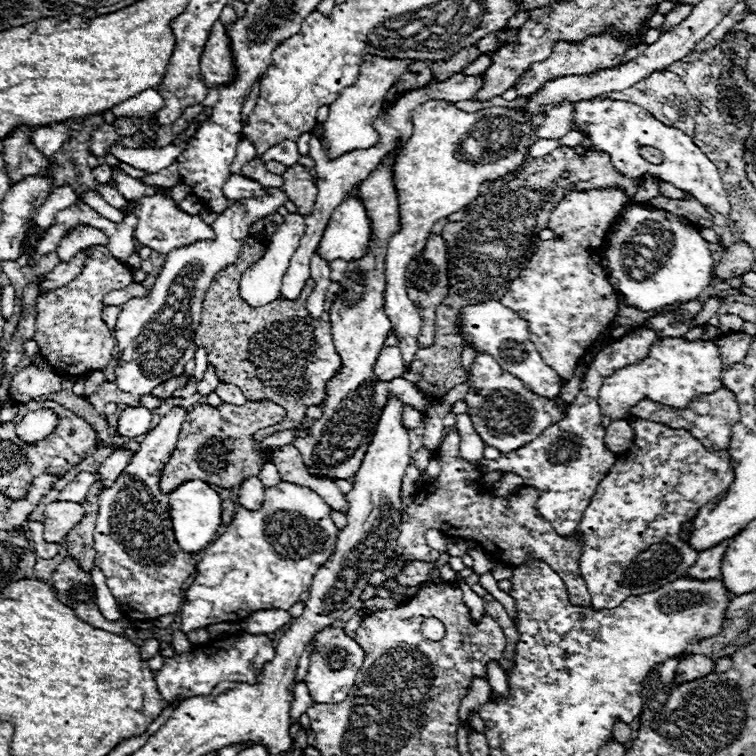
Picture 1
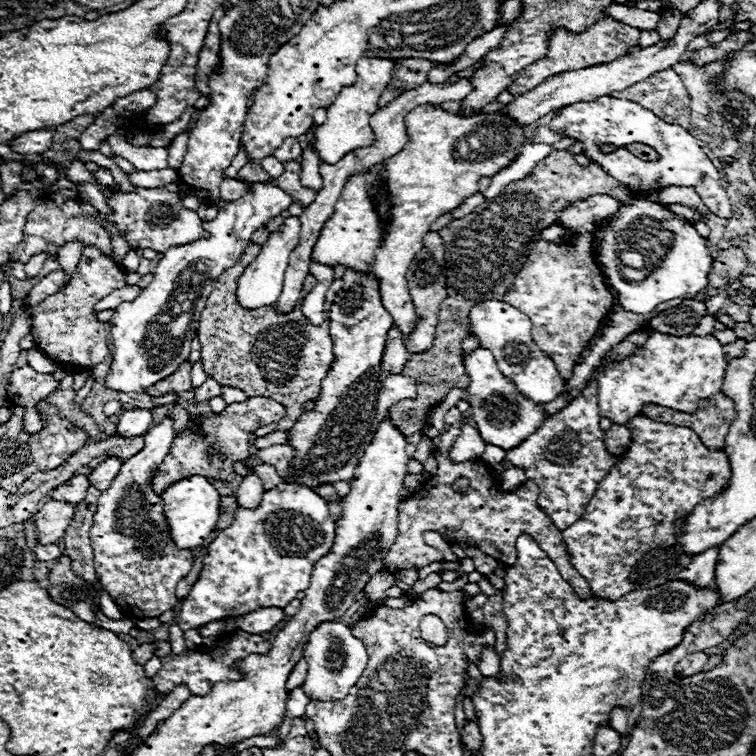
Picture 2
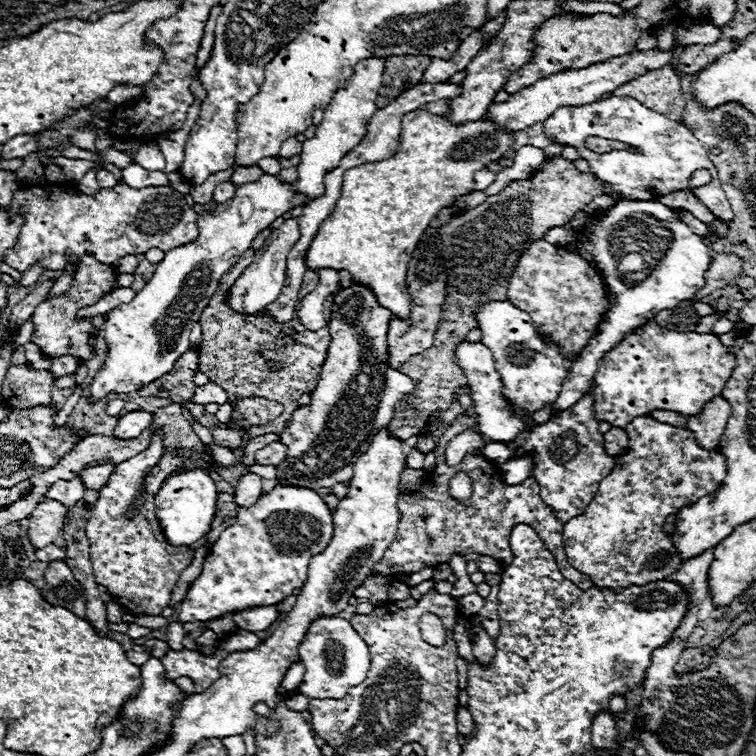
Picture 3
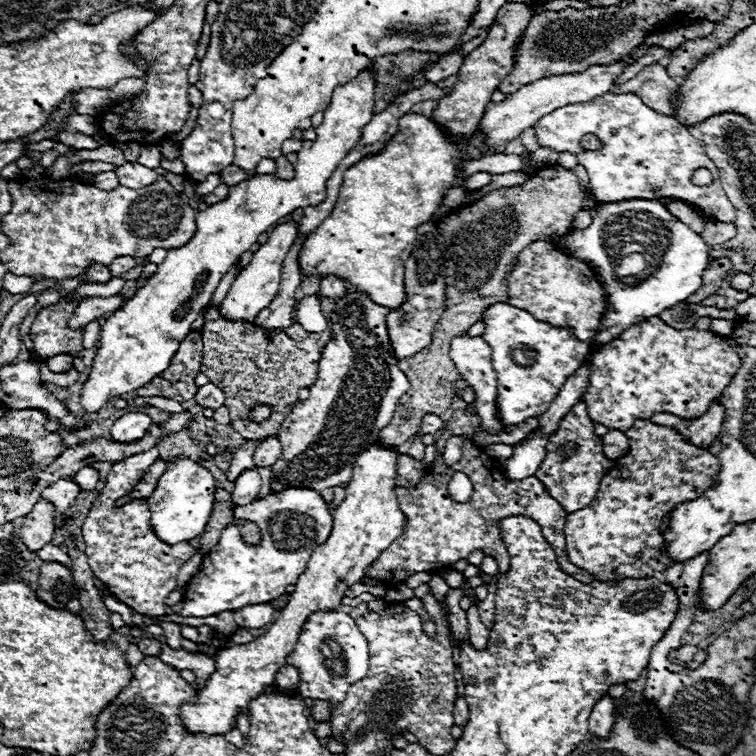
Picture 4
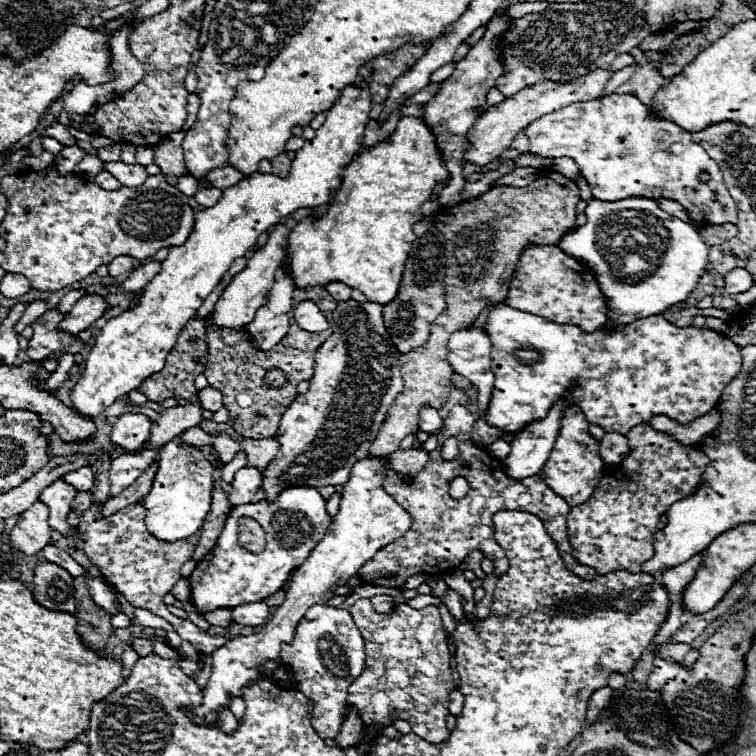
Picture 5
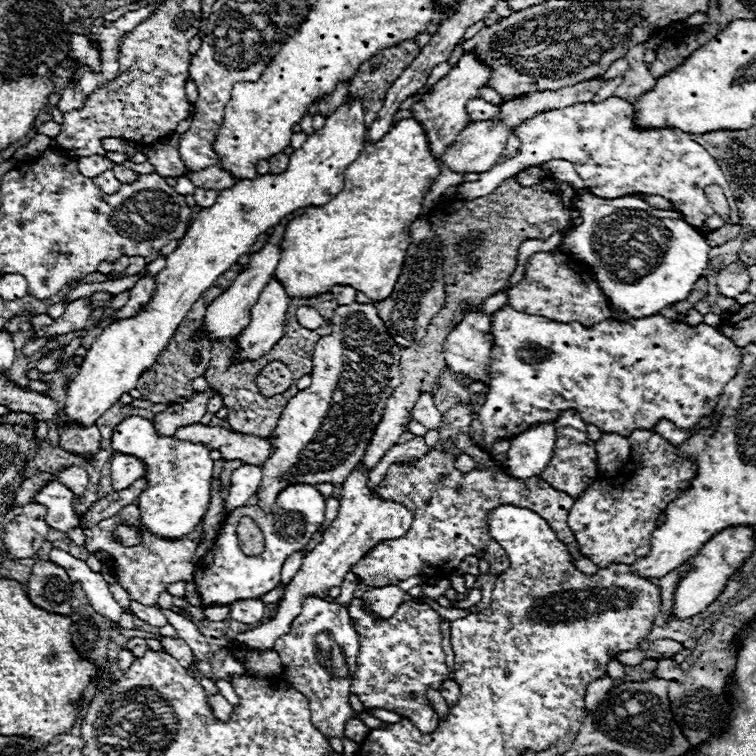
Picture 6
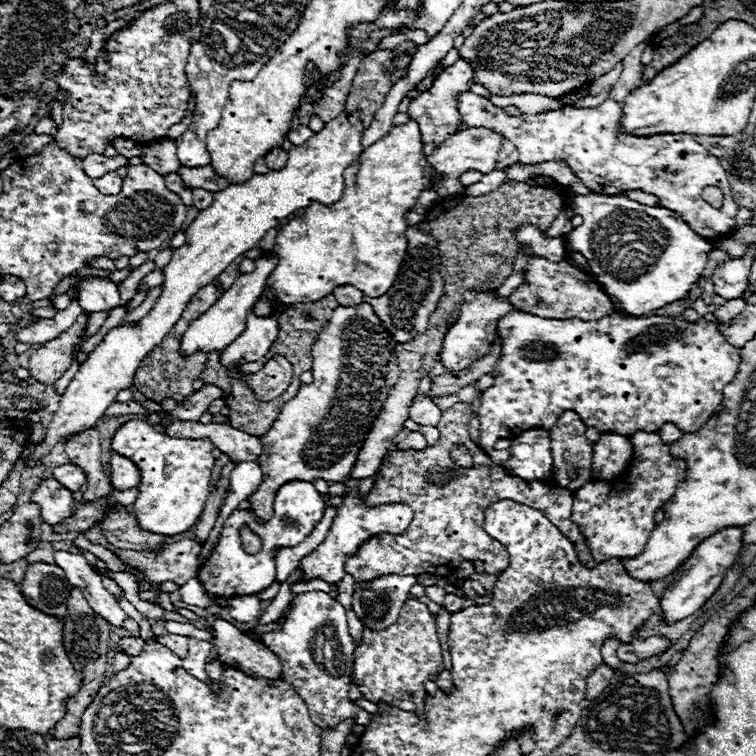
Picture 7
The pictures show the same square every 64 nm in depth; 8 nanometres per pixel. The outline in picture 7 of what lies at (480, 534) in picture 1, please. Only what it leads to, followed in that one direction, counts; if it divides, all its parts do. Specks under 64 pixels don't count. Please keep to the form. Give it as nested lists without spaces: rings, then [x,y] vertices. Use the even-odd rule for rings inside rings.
[[[454,404],[452,408],[442,412],[438,430],[440,440],[434,446],[428,446],[420,452],[388,452],[380,470],[374,488],[366,494],[368,504],[406,504],[414,510],[414,520],[404,534],[390,536],[380,534],[370,538],[354,558],[348,558],[346,572],[352,574],[358,582],[374,580],[376,576],[398,574],[398,576],[418,576],[418,574],[434,574],[438,578],[450,576],[460,562],[464,560],[482,560],[484,570],[488,574],[500,574],[508,568],[508,552],[506,548],[486,534],[484,530],[484,512],[498,500],[514,500],[518,504],[526,504],[536,508],[572,540],[574,552],[578,560],[586,568],[594,568],[596,562],[588,552],[584,538],[580,536],[578,526],[570,520],[574,494],[566,488],[558,488],[556,484],[542,480],[520,480],[510,476],[506,468],[494,464],[488,454],[482,452],[478,444],[470,440],[468,422],[472,416],[470,404]],[[456,444],[464,444],[472,458],[472,468],[454,466],[450,458],[450,450]]]

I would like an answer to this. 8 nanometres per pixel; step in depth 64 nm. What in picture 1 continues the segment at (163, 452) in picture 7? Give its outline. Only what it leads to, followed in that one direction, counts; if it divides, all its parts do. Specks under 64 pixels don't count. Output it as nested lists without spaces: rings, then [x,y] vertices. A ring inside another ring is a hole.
[[[128,406],[118,416],[118,434],[126,438],[136,438],[148,432],[152,414],[144,406]],[[190,480],[174,492],[170,492],[170,516],[174,536],[182,552],[196,554],[218,538],[218,532],[222,528],[222,500],[206,482]]]

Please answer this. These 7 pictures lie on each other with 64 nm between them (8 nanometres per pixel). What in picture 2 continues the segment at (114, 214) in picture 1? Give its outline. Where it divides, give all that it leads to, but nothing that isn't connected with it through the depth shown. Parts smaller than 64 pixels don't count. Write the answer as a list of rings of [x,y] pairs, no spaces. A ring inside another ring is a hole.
[[[83,183],[77,187],[80,199],[91,203],[101,214],[110,214],[111,209],[107,206],[103,194],[98,190],[96,184]]]

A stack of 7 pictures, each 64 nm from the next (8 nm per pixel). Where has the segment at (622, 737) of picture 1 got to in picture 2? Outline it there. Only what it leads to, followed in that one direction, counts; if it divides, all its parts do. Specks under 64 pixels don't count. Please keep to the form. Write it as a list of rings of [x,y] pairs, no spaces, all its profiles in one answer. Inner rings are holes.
[[[614,708],[614,710],[610,712],[610,724],[612,724],[612,728],[616,728],[616,732],[618,732],[620,736],[626,736],[626,734],[630,732],[628,718],[626,718],[626,714],[624,714],[622,708]]]

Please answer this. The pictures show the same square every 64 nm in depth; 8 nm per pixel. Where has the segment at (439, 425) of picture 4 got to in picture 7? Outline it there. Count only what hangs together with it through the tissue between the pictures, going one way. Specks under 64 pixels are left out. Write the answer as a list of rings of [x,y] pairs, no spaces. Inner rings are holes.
[[[422,377],[422,384],[418,389],[418,394],[414,400],[414,404],[410,406],[410,418],[422,426],[438,426],[440,422],[440,408],[426,396],[428,394],[428,386],[430,386],[430,378]]]

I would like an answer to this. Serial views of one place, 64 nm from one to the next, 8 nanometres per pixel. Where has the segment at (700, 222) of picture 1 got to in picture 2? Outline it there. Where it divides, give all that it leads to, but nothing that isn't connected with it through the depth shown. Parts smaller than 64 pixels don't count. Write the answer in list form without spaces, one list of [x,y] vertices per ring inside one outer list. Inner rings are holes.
[[[664,204],[670,212],[674,212],[676,216],[680,216],[680,218],[686,218],[686,220],[690,220],[690,222],[698,222],[698,220],[704,220],[704,216],[698,212],[698,210],[694,210],[694,208],[688,208],[688,206],[682,206],[682,204]]]

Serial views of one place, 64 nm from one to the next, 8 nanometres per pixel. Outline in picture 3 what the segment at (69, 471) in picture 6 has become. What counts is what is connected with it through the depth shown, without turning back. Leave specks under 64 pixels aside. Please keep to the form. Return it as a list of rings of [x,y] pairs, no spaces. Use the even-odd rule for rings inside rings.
[[[106,462],[106,464],[94,466],[94,468],[86,468],[84,472],[80,472],[80,478],[82,478],[82,482],[84,482],[86,488],[94,488],[94,490],[100,492],[108,484],[108,478],[114,472],[114,466],[116,464]]]

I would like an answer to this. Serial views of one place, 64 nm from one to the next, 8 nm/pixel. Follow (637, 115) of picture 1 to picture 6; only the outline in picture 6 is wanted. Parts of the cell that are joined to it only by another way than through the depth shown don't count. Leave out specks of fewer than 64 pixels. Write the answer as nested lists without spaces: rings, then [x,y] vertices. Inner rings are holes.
[[[610,96],[598,104],[572,104],[572,108],[542,112],[540,116],[522,122],[514,130],[514,134],[522,140],[518,156],[500,162],[500,168],[480,172],[480,178],[476,182],[462,182],[458,186],[458,194],[462,198],[470,200],[486,196],[520,170],[538,166],[554,158],[562,158],[574,164],[590,194],[600,198],[620,198],[628,194],[664,196],[676,206],[682,218],[700,232],[710,232],[726,224],[726,220],[712,210],[704,194],[704,188],[708,184],[718,184],[724,190],[732,210],[728,222],[738,224],[740,220],[732,190],[724,174],[712,172],[712,168],[720,168],[718,162],[712,160],[712,156],[700,144],[696,144],[690,134],[682,130],[638,128],[634,124],[634,102],[630,100]]]

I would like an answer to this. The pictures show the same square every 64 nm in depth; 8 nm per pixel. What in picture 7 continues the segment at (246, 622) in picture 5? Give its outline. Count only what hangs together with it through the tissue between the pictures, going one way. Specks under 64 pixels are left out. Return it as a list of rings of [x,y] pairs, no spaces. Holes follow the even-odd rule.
[[[238,596],[228,602],[228,612],[236,622],[256,622],[260,618],[260,598],[258,596]]]

